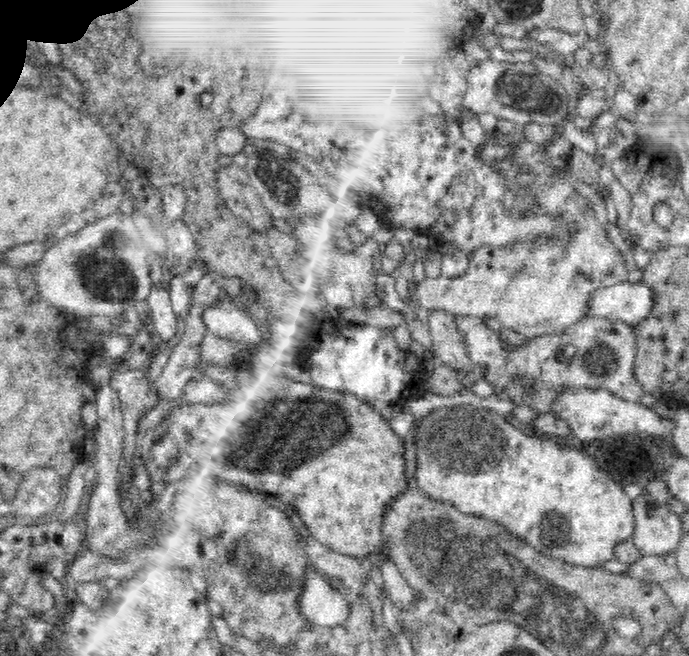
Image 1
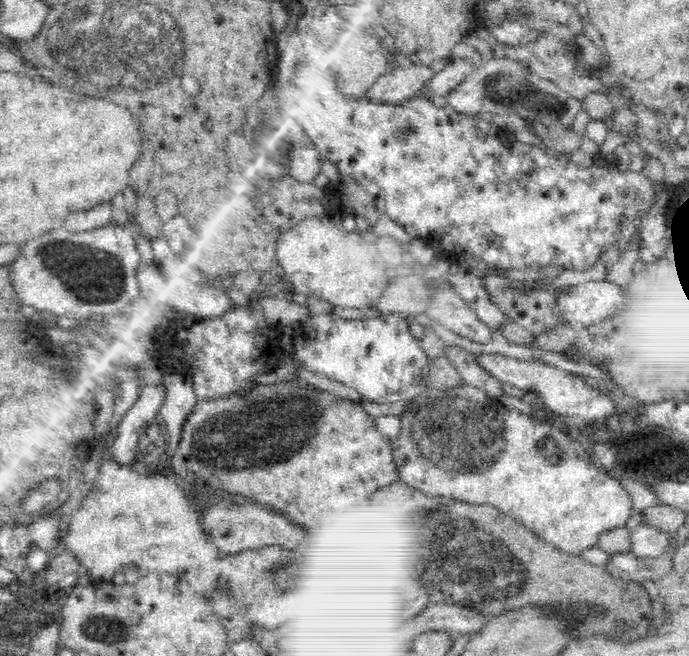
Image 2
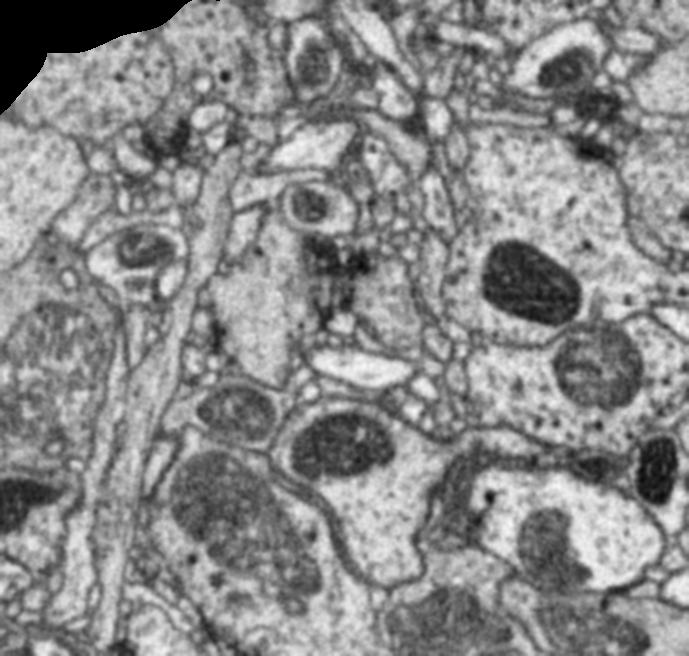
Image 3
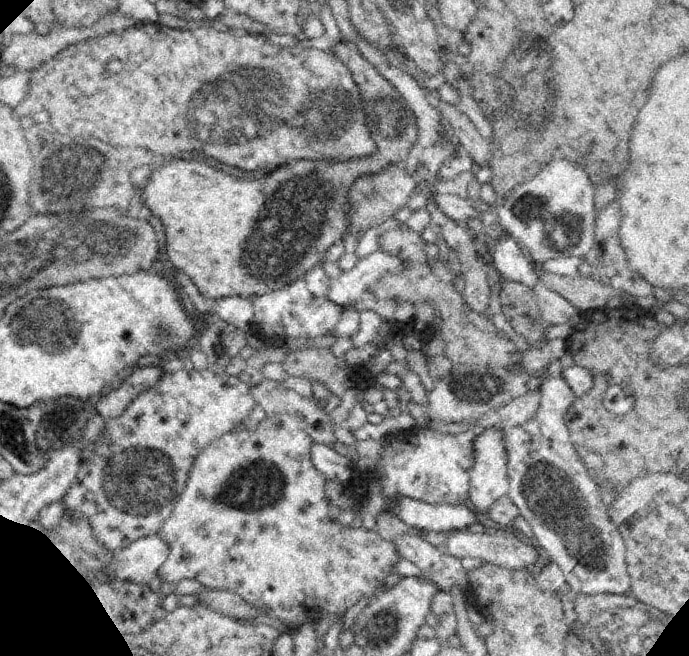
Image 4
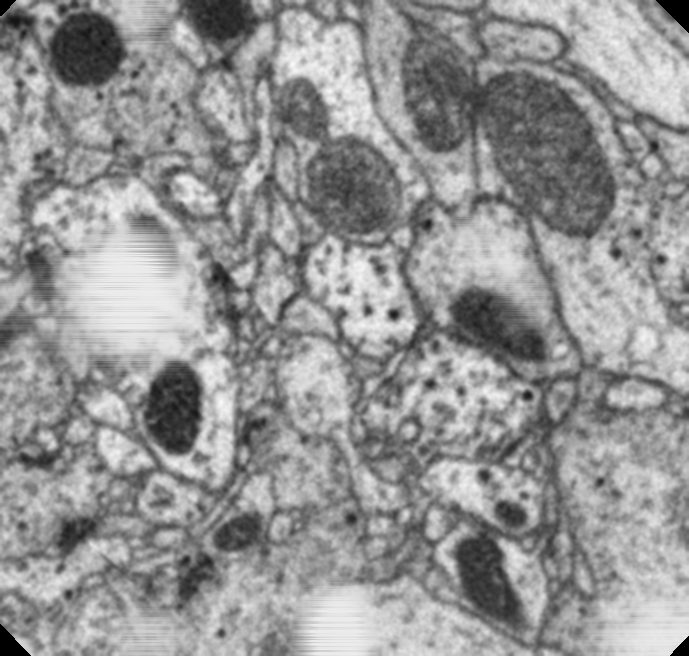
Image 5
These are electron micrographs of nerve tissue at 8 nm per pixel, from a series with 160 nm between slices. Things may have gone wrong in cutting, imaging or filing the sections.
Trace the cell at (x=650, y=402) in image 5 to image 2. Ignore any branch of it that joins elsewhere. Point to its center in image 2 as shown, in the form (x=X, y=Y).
(x=146, y=410)

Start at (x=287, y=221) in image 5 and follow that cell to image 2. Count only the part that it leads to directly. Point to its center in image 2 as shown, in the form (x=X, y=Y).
(x=566, y=394)

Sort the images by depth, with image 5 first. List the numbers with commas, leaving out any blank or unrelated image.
5, 2, 1, 4, 3

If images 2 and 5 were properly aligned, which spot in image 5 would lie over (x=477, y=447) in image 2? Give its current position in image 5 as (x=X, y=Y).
(x=345, y=149)

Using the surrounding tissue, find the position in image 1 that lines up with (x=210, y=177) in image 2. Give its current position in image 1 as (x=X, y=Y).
(x=212, y=175)

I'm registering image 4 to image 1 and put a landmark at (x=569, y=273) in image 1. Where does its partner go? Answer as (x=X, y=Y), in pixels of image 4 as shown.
(x=222, y=521)

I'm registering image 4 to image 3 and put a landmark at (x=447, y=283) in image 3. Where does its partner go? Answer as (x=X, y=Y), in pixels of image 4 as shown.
(x=304, y=432)

